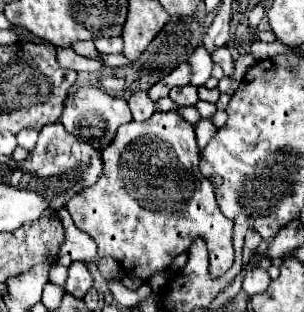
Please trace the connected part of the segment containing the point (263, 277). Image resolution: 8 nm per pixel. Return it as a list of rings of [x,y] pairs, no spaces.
[[[250,270],[244,278],[244,292],[248,296],[254,296],[258,292],[264,292],[270,284],[270,274],[266,270]]]

